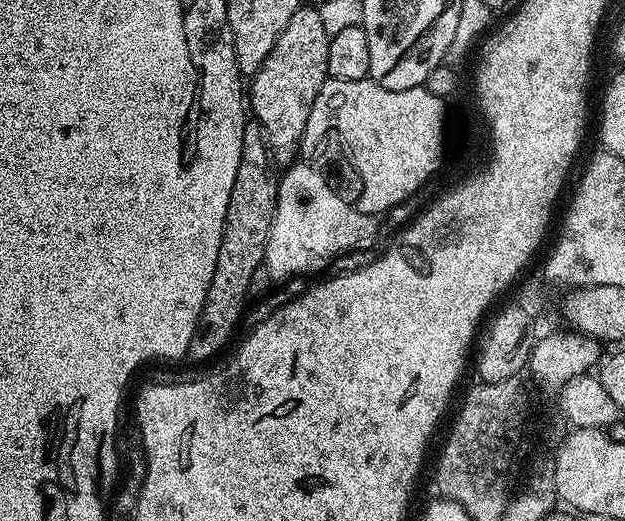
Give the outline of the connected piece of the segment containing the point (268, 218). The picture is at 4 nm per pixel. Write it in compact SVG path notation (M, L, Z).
M247 123L244 130L244 146L240 146L240 167L236 170L236 182L232 182L232 198L228 198L228 214L224 234L220 242L220 254L216 258L216 270L204 298L202 313L188 353L189 359L210 360L230 339L238 328L242 307L248 304L248 282L256 266L266 258L266 243L274 221L274 207L278 201L279 177L272 163L262 125Z

